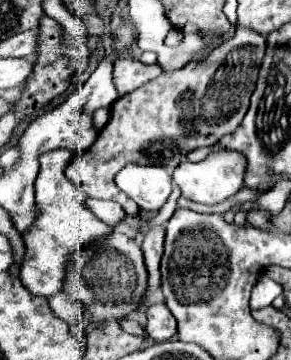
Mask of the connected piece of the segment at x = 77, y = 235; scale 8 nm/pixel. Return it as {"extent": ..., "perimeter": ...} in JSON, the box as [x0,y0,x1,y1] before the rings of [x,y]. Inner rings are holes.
{"extent":[19,148,111,298],"perimeter":[[[65,148],[41,154],[39,158],[41,170],[35,180],[35,200],[41,206],[41,214],[23,234],[25,256],[19,278],[29,292],[41,294],[45,298],[49,298],[49,294],[57,294],[63,290],[63,278],[69,254],[77,254],[83,248],[83,244],[97,240],[105,234],[111,234],[111,226],[97,220],[85,206],[85,194],[65,178],[65,168],[69,166],[75,154],[77,152]]]}

